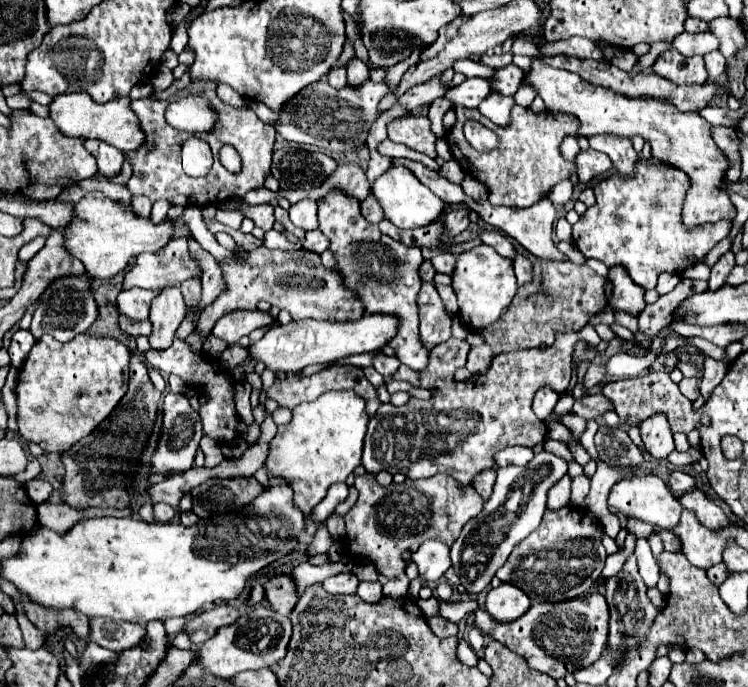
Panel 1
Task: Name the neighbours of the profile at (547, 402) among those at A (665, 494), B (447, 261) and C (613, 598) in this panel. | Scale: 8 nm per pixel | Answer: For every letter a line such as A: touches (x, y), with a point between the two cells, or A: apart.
A: apart
B: apart
C: apart

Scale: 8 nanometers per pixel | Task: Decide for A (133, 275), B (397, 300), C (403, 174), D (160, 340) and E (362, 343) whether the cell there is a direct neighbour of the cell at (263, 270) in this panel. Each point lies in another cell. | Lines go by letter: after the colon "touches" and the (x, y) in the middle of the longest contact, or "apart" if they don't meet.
A: touches (189, 277)
B: touches (350, 290)
C: apart
D: touches (183, 299)
E: touches (328, 321)

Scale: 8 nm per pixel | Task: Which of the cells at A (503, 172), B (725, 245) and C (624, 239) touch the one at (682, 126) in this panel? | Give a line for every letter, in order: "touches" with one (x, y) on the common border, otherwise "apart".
A: touches (564, 112)
B: apart
C: touches (660, 160)

